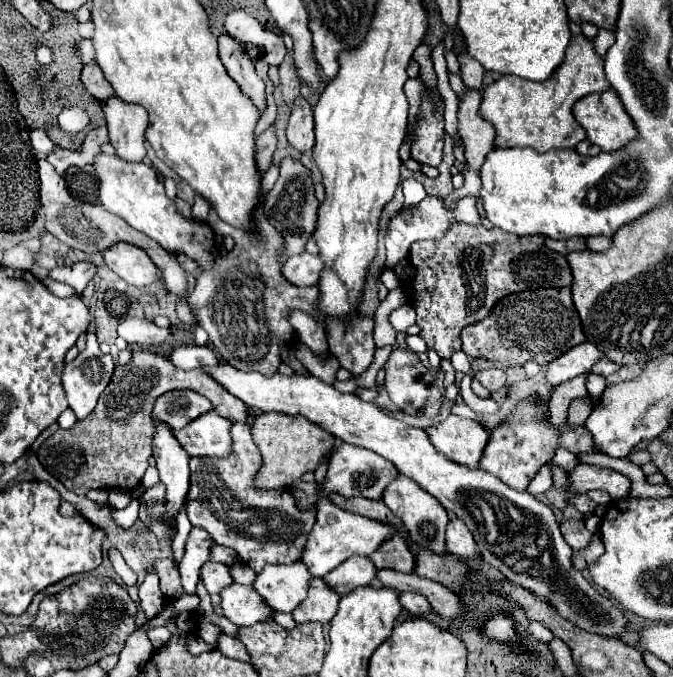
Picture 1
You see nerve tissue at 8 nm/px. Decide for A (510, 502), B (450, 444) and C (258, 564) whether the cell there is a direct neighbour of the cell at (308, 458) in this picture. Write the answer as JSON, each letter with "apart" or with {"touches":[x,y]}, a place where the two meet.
{"A":{"touches":[304,417]},"B":"apart","C":{"touches":[261,464]}}

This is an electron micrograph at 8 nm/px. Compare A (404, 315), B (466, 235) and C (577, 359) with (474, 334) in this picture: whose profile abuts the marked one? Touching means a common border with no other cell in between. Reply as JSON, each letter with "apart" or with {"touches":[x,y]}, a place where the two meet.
{"A":"apart","B":{"touches":[500,300]},"C":{"touches":[564,353]}}

